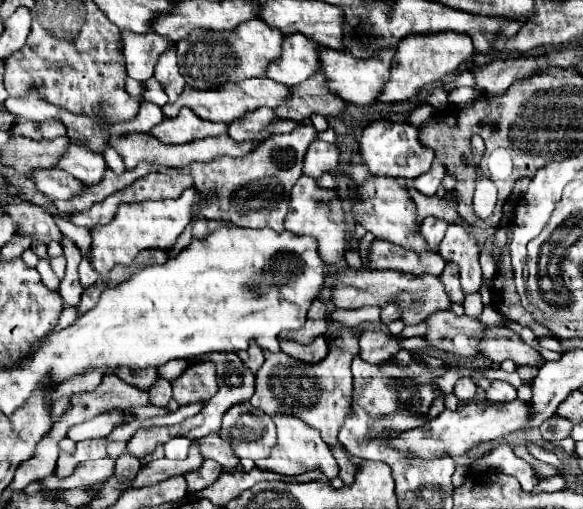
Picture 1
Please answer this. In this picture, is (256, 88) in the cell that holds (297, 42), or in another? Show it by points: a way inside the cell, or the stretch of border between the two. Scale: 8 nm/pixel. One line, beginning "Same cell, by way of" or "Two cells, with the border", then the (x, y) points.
Two cells, with the border (265, 76), (269, 77), (270, 79), (274, 79), (274, 81), (282, 82), (284, 85), (287, 85), (291, 88)

